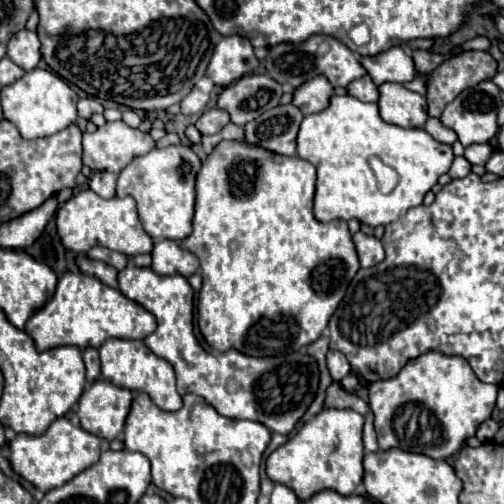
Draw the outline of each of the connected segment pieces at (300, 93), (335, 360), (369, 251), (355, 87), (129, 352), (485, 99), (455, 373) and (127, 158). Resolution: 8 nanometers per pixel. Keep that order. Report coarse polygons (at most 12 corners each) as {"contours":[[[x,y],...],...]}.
{"contours":[[[318,75],[296,89],[304,115],[328,107],[332,83]],[[328,351],[328,369],[334,381],[350,373],[344,353]],[[354,235],[362,267],[374,267],[386,257],[376,237]],[[366,75],[348,85],[348,93],[360,101],[376,103],[378,85]],[[108,339],[102,377],[178,411],[174,367],[144,341]],[[500,89],[462,91],[442,113],[464,147],[498,133]],[[432,351],[368,393],[382,451],[448,459],[498,387]],[[122,121],[84,133],[82,161],[120,173],[154,139]]]}

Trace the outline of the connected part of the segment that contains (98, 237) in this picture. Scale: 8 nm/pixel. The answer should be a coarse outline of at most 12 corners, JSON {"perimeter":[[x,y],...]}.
{"perimeter":[[90,189],[58,209],[62,245],[150,253],[132,197]]}

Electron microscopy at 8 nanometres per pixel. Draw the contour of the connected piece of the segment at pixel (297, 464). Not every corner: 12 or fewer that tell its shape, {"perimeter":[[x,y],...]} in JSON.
{"perimeter":[[324,409],[266,459],[302,501],[352,495],[364,417]]}

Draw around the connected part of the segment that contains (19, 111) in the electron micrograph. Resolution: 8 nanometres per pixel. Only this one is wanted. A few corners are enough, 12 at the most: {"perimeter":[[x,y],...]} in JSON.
{"perimeter":[[46,69],[2,89],[24,139],[76,123],[76,91]]}

